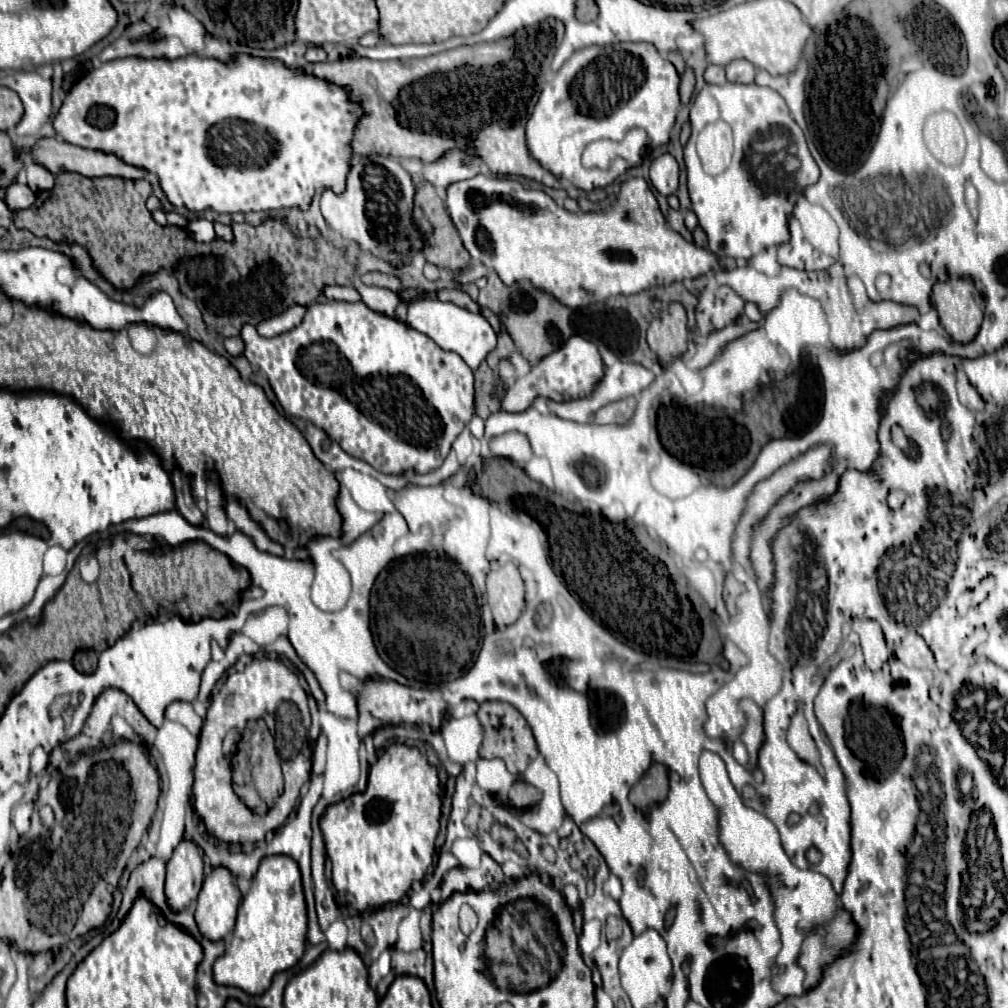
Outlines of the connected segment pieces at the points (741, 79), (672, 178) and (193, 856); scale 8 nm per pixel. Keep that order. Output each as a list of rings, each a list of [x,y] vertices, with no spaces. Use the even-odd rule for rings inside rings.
[[[735,60],[727,66],[727,80],[739,84],[751,84],[755,78],[755,66],[747,60]]]
[[[663,154],[663,156],[655,158],[651,164],[651,170],[649,170],[649,176],[651,176],[651,184],[657,188],[659,194],[663,194],[663,196],[675,194],[677,184],[679,184],[677,160],[671,154]]]
[[[183,838],[175,848],[171,860],[167,862],[167,878],[165,878],[165,894],[167,902],[173,910],[183,910],[193,904],[199,896],[199,888],[205,878],[205,860],[201,848]]]

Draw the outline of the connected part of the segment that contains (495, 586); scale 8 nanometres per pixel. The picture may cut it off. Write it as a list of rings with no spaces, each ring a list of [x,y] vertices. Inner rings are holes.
[[[513,564],[499,566],[487,574],[487,602],[497,626],[513,624],[519,618],[525,606],[525,590]]]

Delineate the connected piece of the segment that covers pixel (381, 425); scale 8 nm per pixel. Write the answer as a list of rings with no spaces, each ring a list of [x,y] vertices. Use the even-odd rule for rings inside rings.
[[[315,302],[307,308],[303,322],[299,326],[295,326],[293,330],[279,334],[275,338],[263,338],[257,334],[257,330],[251,324],[245,324],[241,328],[241,340],[245,344],[245,358],[251,362],[253,368],[259,368],[267,374],[269,384],[279,400],[279,404],[283,406],[283,410],[291,416],[299,416],[303,420],[313,422],[315,426],[323,428],[347,454],[365,460],[367,464],[371,464],[375,470],[383,472],[383,474],[403,474],[407,470],[415,470],[419,474],[431,472],[435,468],[439,468],[439,464],[447,458],[453,440],[461,434],[461,430],[465,428],[465,424],[471,420],[473,416],[473,400],[475,400],[475,386],[473,386],[473,372],[471,368],[467,368],[467,364],[463,364],[463,358],[455,352],[445,352],[443,348],[439,348],[429,336],[423,336],[423,332],[415,332],[411,326],[407,326],[405,322],[399,322],[397,318],[389,318],[385,314],[373,312],[371,308],[367,308],[365,302]],[[337,352],[349,362],[349,366],[337,366]]]

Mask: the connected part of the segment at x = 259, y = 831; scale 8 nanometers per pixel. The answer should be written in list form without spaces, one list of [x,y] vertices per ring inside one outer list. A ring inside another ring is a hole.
[[[255,658],[251,660],[245,670],[241,672],[231,672],[225,678],[223,688],[211,698],[211,706],[203,724],[203,730],[199,734],[199,750],[197,750],[197,762],[195,762],[195,784],[193,784],[193,800],[195,800],[195,810],[203,816],[203,824],[207,828],[213,830],[213,836],[225,844],[245,844],[245,842],[259,842],[265,838],[267,830],[277,830],[279,826],[285,824],[287,816],[291,814],[291,810],[295,808],[303,786],[309,782],[311,778],[311,748],[309,748],[309,726],[311,726],[311,714],[309,714],[309,704],[307,704],[307,694],[303,690],[303,686],[299,684],[299,678],[293,670],[289,670],[281,660],[269,660],[269,658]],[[251,718],[263,718],[267,722],[267,726],[271,728],[271,734],[275,736],[277,742],[277,752],[281,756],[281,768],[283,768],[283,776],[285,776],[285,790],[279,796],[279,800],[275,800],[275,804],[265,812],[259,814],[253,808],[247,808],[247,804],[243,804],[243,800],[239,800],[239,796],[235,796],[233,792],[233,784],[231,784],[231,772],[227,768],[227,760],[223,756],[223,736],[231,730],[231,728],[243,728],[247,724],[247,720]]]

